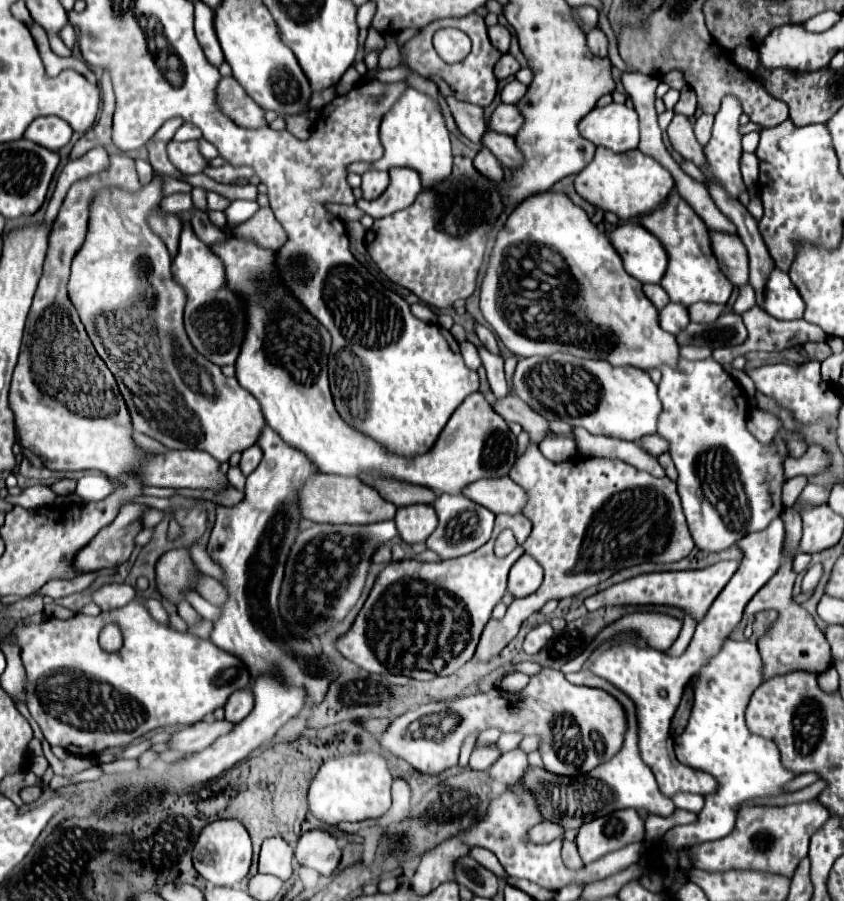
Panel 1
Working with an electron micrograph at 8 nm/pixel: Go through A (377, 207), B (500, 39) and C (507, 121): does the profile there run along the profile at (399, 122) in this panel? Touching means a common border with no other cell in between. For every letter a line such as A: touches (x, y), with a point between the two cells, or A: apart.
A: touches (411, 168)
B: apart
C: apart

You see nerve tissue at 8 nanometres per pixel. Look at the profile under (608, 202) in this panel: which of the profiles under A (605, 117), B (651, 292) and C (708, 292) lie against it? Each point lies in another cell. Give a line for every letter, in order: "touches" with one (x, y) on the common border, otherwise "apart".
A: touches (613, 151)
B: apart
C: touches (659, 206)

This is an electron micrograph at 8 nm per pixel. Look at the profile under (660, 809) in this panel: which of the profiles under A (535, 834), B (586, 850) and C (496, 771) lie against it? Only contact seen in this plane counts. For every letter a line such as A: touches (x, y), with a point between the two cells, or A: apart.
A: touches (556, 823)
B: touches (607, 814)
C: touches (524, 773)

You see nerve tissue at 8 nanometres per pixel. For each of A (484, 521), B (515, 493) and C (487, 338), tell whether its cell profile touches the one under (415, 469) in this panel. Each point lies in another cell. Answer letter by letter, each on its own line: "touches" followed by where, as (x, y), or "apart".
A: touches (449, 494)
B: touches (484, 478)
C: apart

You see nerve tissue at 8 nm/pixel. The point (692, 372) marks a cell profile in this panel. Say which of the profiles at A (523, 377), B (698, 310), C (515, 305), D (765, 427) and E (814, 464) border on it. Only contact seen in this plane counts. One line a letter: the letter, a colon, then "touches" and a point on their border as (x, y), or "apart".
A: touches (661, 406)
B: apart
C: touches (668, 363)
D: touches (753, 433)
E: touches (783, 470)

